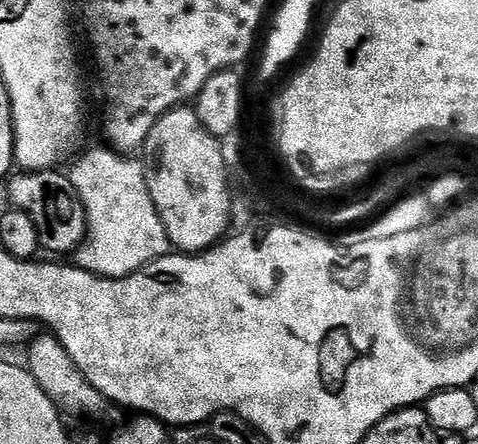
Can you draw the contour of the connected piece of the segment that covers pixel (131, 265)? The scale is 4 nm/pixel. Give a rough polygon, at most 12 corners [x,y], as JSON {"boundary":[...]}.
{"boundary":[[110,147],[69,169],[87,212],[73,261],[129,277],[168,256],[146,168]]}

